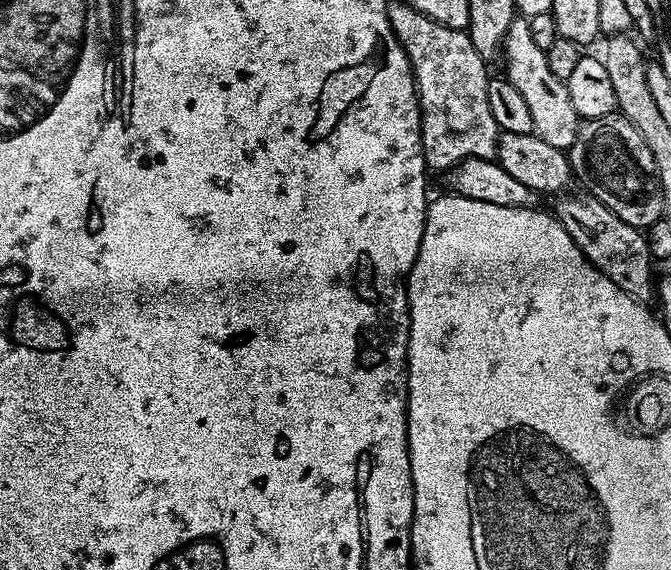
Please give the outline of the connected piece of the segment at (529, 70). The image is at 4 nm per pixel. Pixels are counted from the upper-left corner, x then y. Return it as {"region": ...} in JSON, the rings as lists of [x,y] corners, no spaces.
{"region":[[[527,19],[513,20],[504,39],[502,60],[503,63],[508,63],[506,78],[518,90],[518,94],[522,94],[522,98],[526,98],[526,107],[530,110],[533,133],[547,144],[563,151],[567,150],[577,136],[580,117],[574,110],[573,103],[570,102],[567,83],[552,73],[547,51],[534,43]]]}

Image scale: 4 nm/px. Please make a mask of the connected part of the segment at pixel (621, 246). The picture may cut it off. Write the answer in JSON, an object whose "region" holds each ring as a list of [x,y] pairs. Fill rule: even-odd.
{"region":[[[572,196],[561,197],[554,215],[562,222],[566,234],[570,234],[572,241],[578,246],[582,255],[590,261],[594,267],[614,286],[618,286],[626,294],[630,294],[641,302],[651,301],[654,296],[654,276],[652,280],[652,267],[654,261],[648,252],[648,242],[645,233],[639,228],[630,226],[618,218],[618,214],[610,211],[605,204],[598,199],[574,198]]]}

